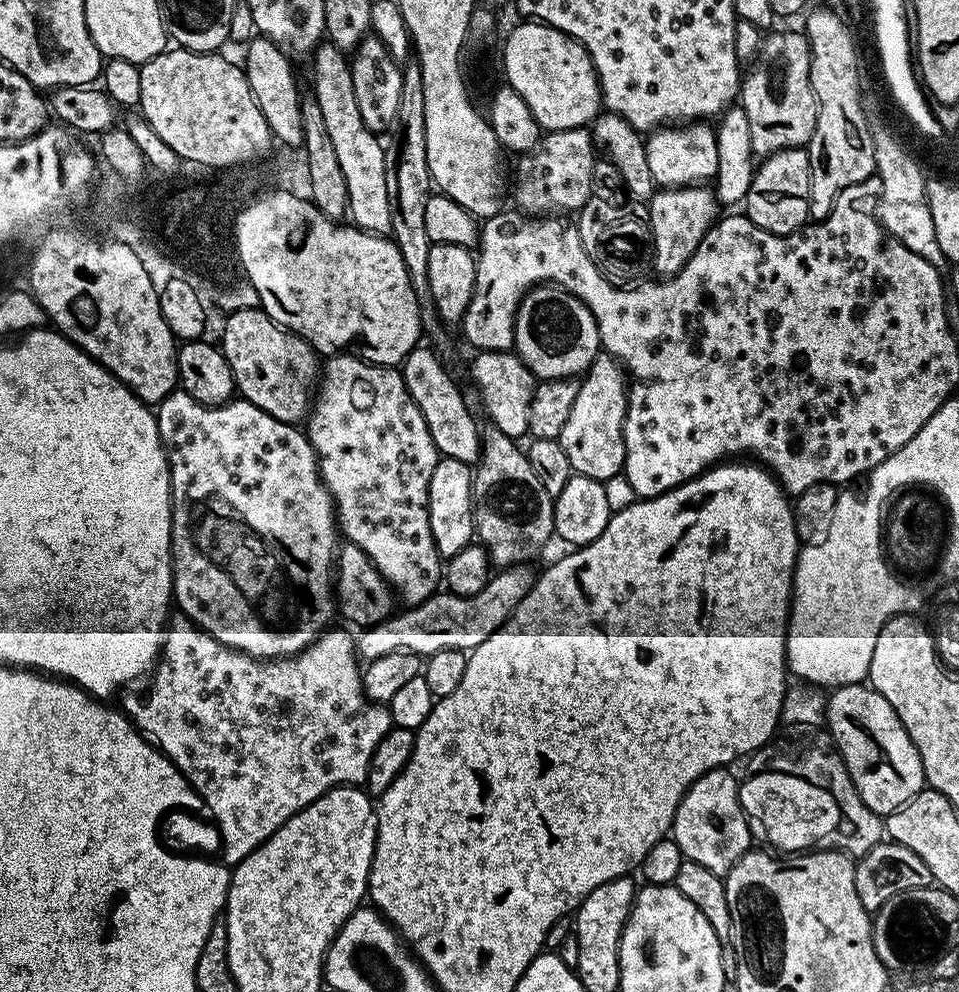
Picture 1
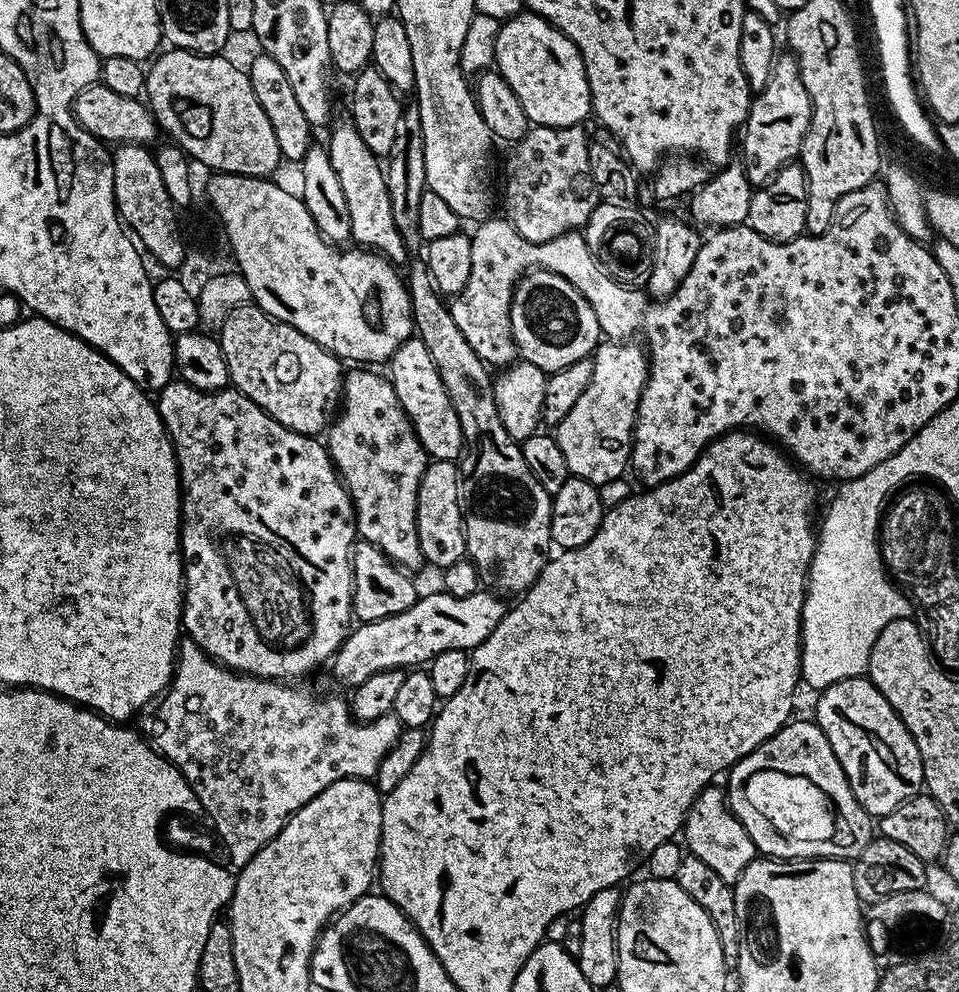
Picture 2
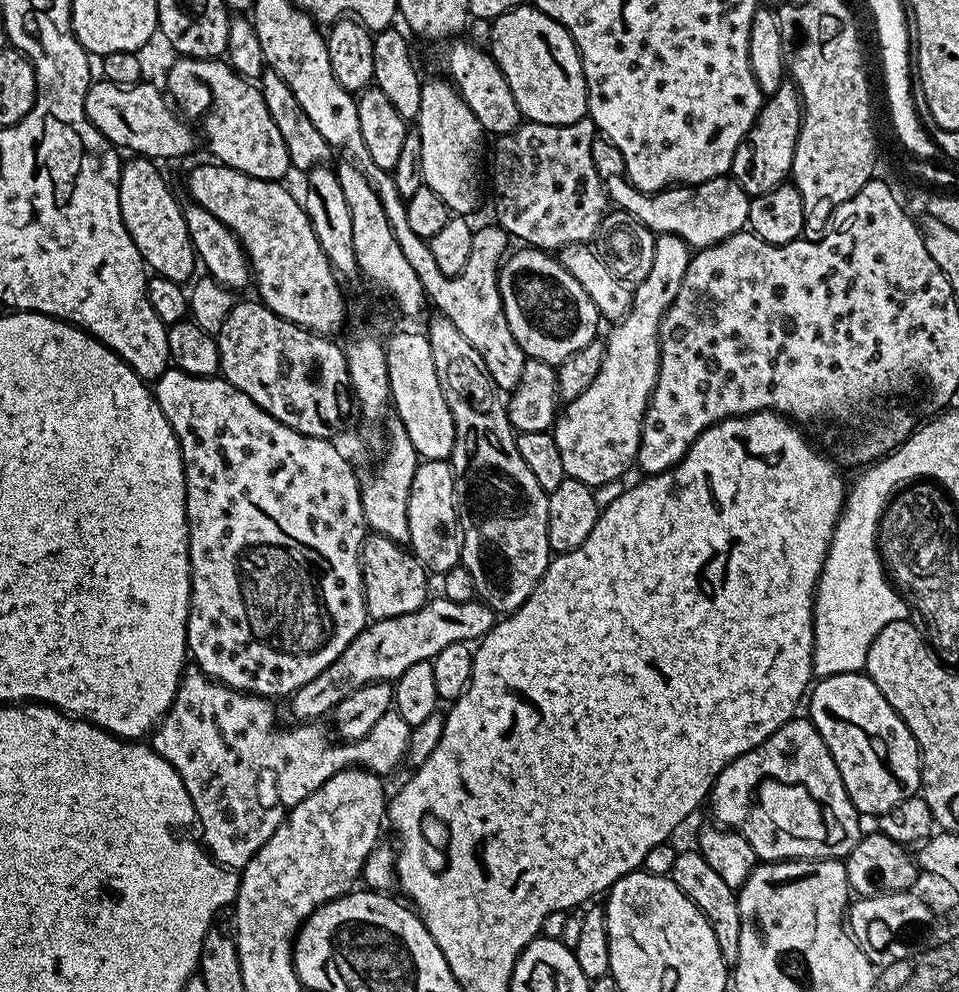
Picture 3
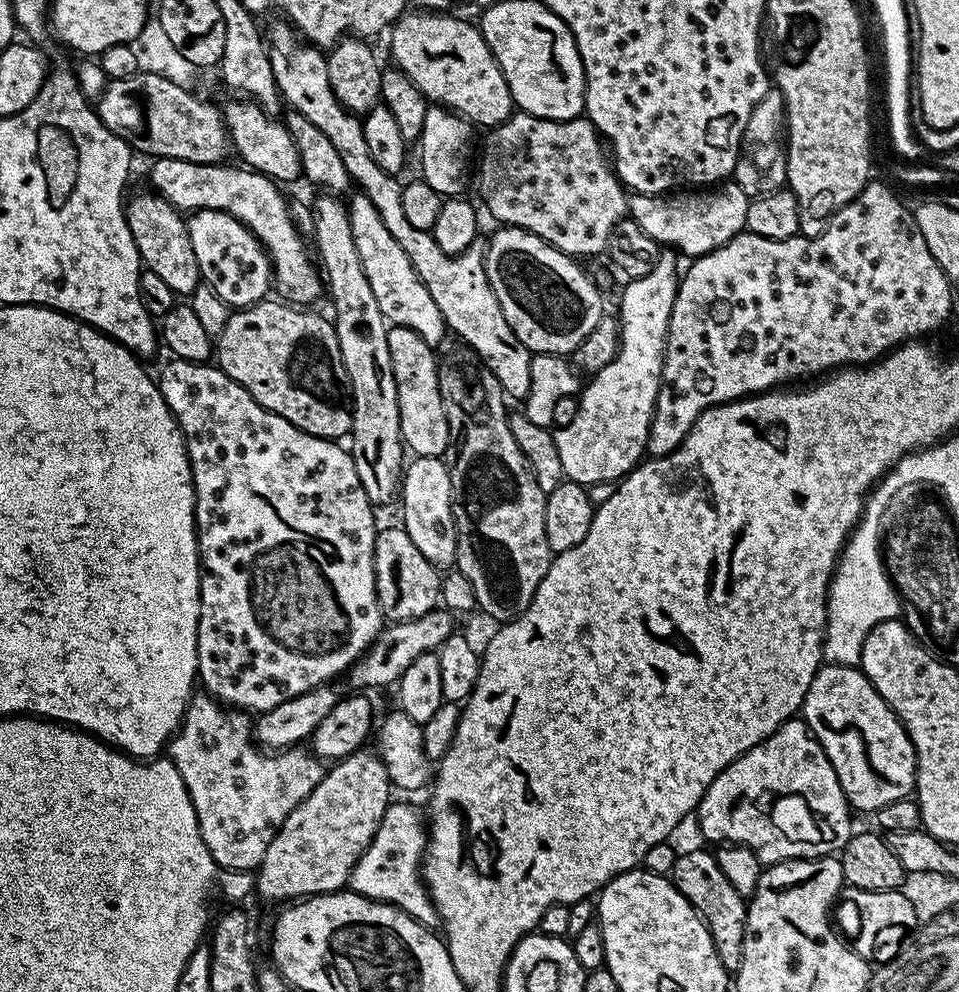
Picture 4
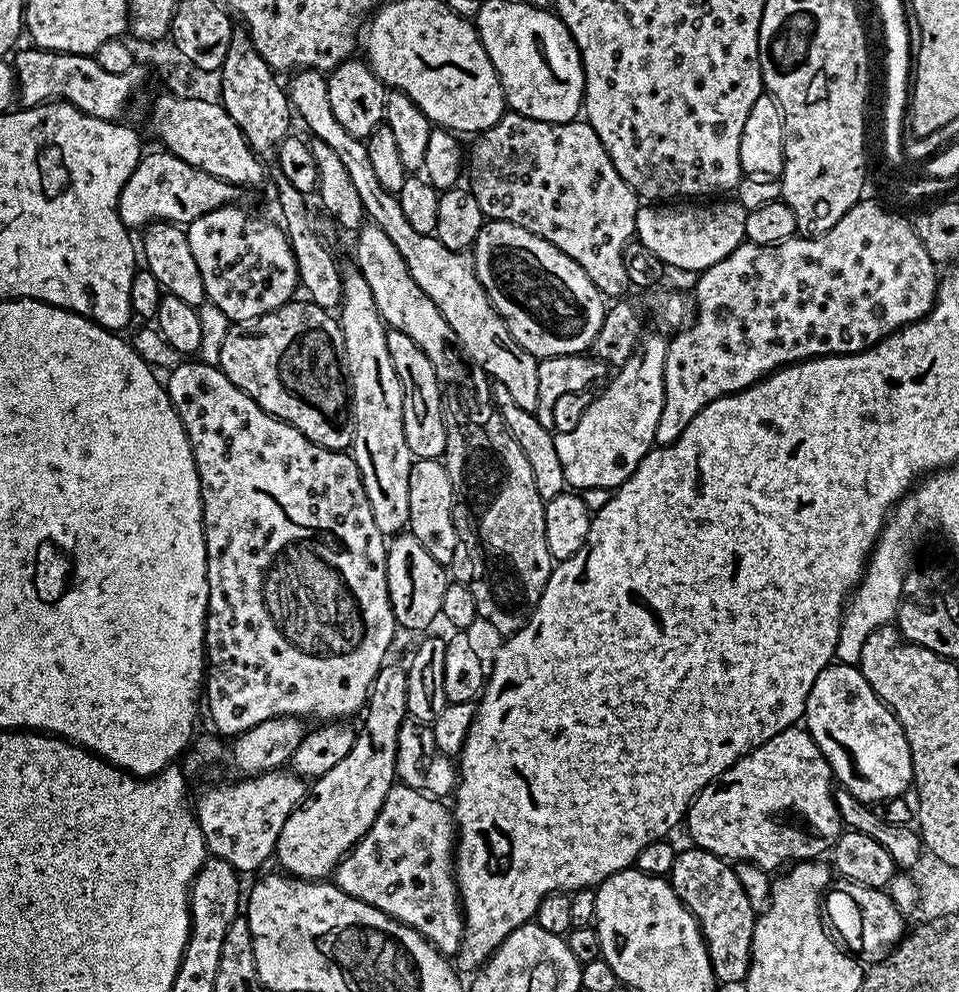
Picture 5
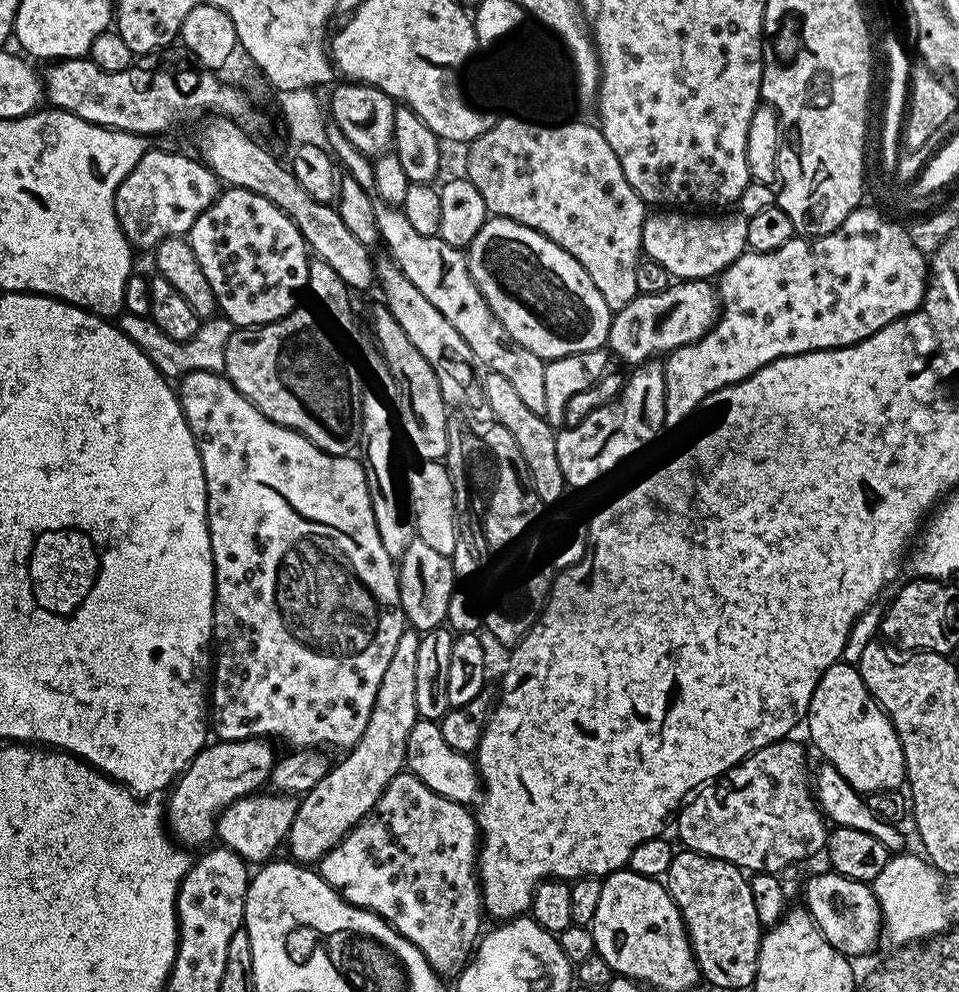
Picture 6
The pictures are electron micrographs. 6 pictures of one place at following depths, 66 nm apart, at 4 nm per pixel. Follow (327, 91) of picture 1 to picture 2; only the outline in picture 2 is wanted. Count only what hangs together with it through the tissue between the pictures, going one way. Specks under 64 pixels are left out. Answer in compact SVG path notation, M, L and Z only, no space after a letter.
M351 119L344 121L332 132L326 141L328 157L338 170L338 182L342 182L342 191L346 194L346 206L350 210L351 239L365 249L379 252L393 262L405 259L406 245L398 226L394 226L394 210L390 206L388 177L381 161L362 142L358 130Z

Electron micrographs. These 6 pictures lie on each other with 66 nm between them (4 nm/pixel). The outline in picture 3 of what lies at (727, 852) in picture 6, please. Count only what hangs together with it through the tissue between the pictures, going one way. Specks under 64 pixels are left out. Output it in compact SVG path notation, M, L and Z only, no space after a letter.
M800 719L787 720L766 743L761 744L753 752L742 754L734 763L728 764L720 771L720 777L712 785L710 793L710 805L712 804L712 812L716 815L715 823L731 828L734 832L740 832L748 839L753 850L764 852L764 824L772 824L773 817L770 816L768 808L764 806L762 790L764 792L790 792L798 800L812 802L814 808L818 810L820 820L832 820L834 826L822 826L822 836L818 840L818 846L810 846L810 842L794 844L796 840L790 840L790 838L796 836L796 834L784 830L784 836L788 836L788 841L784 843L784 852L797 852L799 859L802 860L811 859L808 852L819 852L822 858L847 858L854 850L854 846L858 846L862 835L862 829L860 829L861 813L856 811L855 806L850 802L850 798L846 794L846 786L842 782L842 774L838 774L838 766L826 746L826 742L822 742L822 734L818 734L818 730L813 726L811 719Z

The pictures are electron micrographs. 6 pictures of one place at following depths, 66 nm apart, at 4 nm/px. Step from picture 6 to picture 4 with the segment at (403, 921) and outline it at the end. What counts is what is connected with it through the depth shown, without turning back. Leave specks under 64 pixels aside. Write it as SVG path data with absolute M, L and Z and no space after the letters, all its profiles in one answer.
M389 803L382 822L366 850L352 867L351 891L380 904L393 904L425 926L437 923L436 907L422 879L424 850L428 847L426 820L412 804Z

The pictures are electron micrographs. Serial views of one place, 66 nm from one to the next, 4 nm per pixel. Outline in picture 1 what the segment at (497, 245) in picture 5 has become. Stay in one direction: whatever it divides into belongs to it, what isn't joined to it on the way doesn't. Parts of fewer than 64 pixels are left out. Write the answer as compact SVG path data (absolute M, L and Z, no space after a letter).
M541 284L525 294L516 311L514 352L540 380L567 380L587 373L602 349L598 326L588 307L565 288Z

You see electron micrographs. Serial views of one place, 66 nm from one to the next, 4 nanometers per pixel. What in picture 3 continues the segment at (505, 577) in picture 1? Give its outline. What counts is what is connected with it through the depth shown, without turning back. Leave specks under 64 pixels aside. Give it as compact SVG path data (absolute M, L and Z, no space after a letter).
M443 598L429 599L418 610L402 614L398 618L372 620L346 646L346 650L318 678L310 678L306 686L292 693L287 701L288 712L296 722L316 722L331 713L354 690L367 684L395 682L410 666L423 660L431 660L446 646L468 644L479 641L487 634L494 623L494 613L487 604L473 598L462 602L450 602Z

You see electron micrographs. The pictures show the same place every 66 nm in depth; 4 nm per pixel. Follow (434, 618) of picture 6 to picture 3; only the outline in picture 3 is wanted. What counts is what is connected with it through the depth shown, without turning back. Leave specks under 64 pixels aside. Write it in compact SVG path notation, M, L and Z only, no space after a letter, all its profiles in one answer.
M381 532L365 535L360 551L360 567L364 573L364 601L372 620L398 618L428 603L428 576L423 564L403 544L395 544Z

